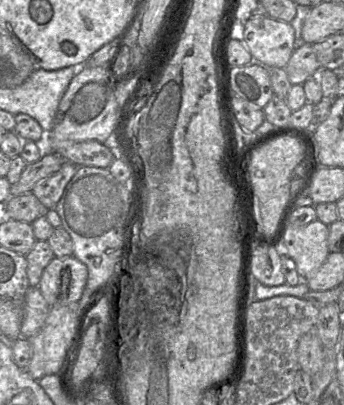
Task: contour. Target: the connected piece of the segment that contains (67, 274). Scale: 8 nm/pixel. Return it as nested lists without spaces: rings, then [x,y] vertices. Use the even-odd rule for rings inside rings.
[[[54,257],[44,269],[38,289],[51,307],[78,304],[87,281],[88,268],[79,259]]]

